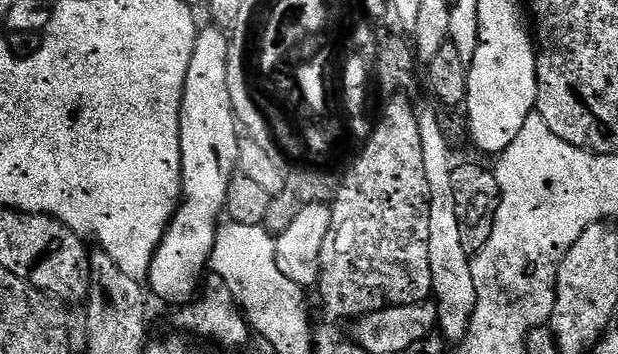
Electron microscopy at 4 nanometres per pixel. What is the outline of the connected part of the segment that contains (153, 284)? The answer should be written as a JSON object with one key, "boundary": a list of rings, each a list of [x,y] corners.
{"boundary":[[[217,26],[203,27],[198,33],[192,62],[188,62],[188,78],[184,78],[184,94],[180,110],[180,158],[182,159],[182,198],[178,211],[170,219],[160,246],[154,251],[148,288],[166,304],[185,306],[195,299],[208,272],[210,255],[217,238],[220,221],[226,211],[228,182],[232,182],[238,166],[238,119],[232,110],[232,97],[228,94],[228,42],[227,33]]]}

